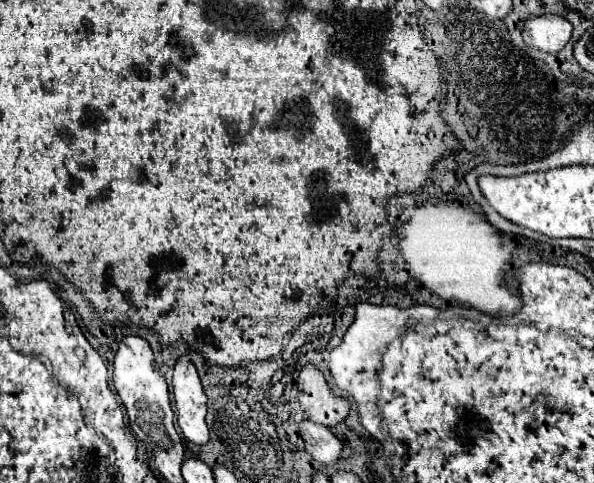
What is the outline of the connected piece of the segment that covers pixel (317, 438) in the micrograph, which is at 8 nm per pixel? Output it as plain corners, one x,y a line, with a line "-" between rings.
310,419
300,423
300,431
306,443
306,451
312,455
314,463
320,467
332,467
342,451
340,439
328,427
312,423

